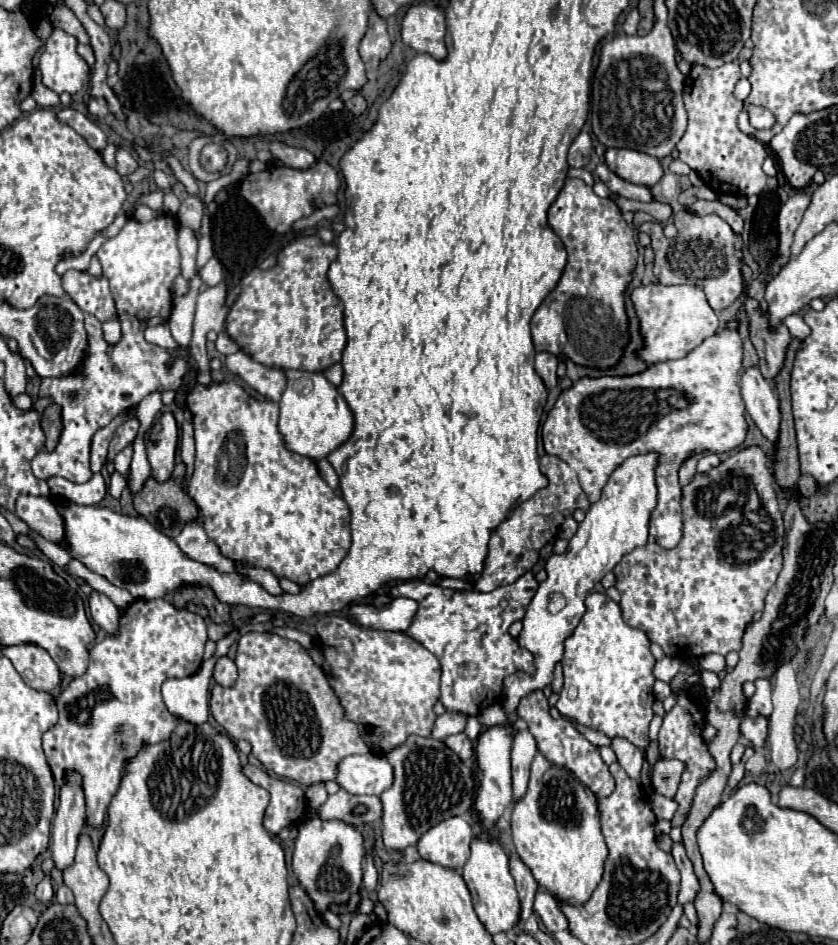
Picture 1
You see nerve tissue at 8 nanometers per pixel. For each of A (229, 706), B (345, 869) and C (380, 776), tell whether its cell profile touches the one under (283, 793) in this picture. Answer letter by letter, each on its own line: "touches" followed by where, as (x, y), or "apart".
A: touches (280, 777)
B: touches (305, 798)
C: apart

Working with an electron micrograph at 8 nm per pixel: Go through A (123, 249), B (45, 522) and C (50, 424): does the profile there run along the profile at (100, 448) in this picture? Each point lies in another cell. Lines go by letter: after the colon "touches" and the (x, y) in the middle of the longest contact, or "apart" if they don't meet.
A: touches (99, 429)
B: apart
C: apart

